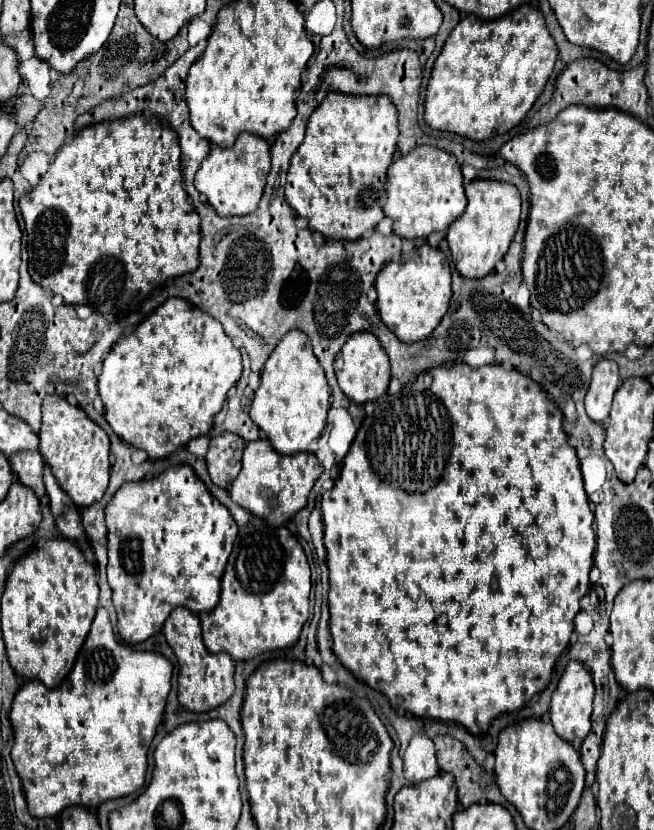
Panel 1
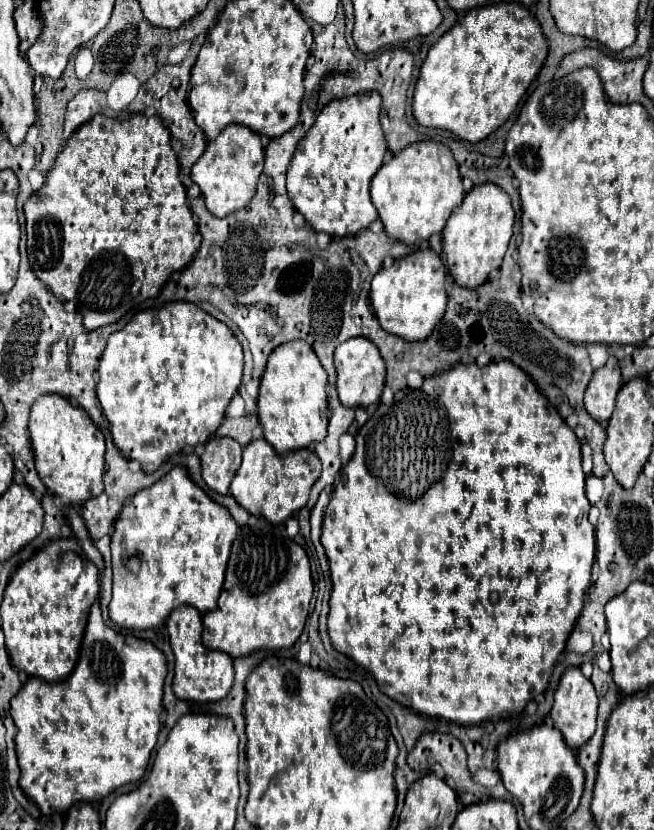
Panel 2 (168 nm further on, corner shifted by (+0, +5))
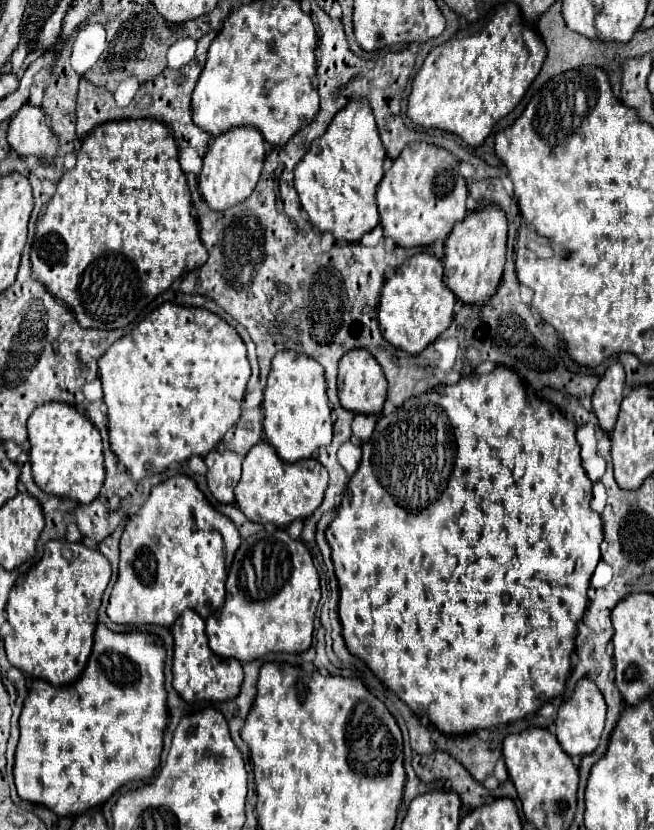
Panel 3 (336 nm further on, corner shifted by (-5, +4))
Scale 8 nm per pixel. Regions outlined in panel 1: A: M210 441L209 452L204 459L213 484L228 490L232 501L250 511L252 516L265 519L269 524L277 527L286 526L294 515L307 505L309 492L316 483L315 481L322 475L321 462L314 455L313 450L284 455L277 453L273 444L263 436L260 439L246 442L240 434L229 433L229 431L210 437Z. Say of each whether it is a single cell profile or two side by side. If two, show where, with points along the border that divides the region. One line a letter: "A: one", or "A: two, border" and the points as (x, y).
A: two, border (246, 442), (241, 456), (239, 472), (228, 489)

